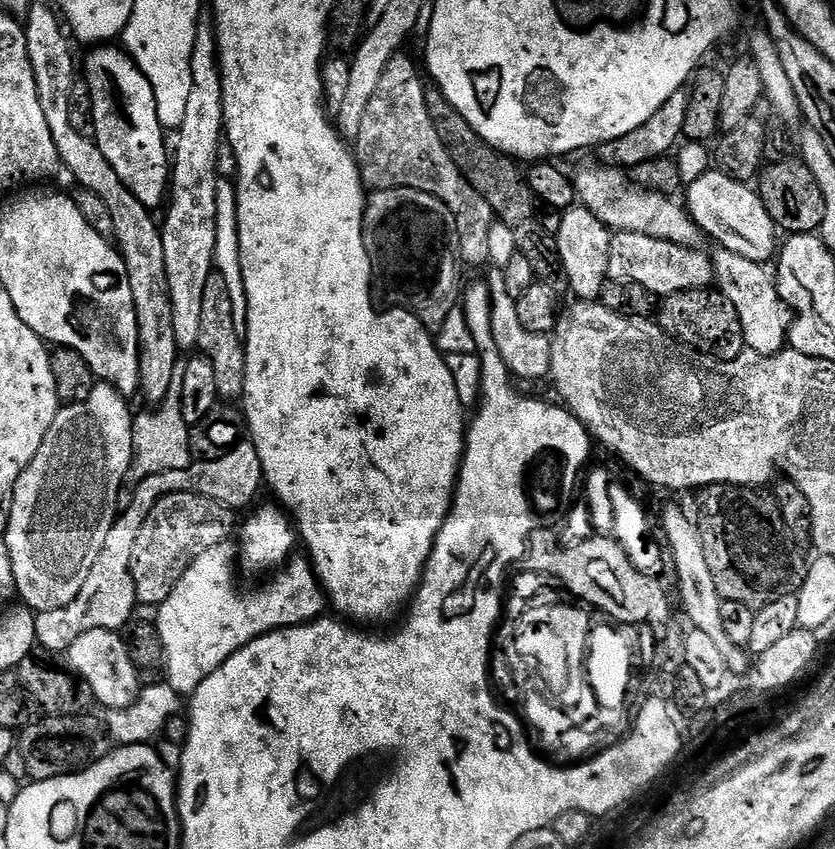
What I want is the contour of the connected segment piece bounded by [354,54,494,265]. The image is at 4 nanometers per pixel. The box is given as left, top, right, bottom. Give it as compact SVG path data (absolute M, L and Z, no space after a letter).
M398 54L394 58L390 58L386 70L382 70L382 78L378 81L378 90L374 90L374 98L370 98L370 106L366 106L366 114L362 114L362 130L358 130L358 138L354 141L354 155L356 165L360 168L360 178L364 181L365 189L368 190L381 192L391 188L413 188L414 190L422 190L426 194L434 194L434 198L438 198L438 202L442 202L446 206L446 210L450 210L450 214L454 214L459 259L463 263L465 260L468 264L487 265L490 261L490 226L494 223L490 202L486 202L486 198L482 198L482 194L478 194L478 190L474 190L474 186L470 186L470 182L466 182L466 178L458 170L458 166L454 166L454 158L450 158L446 146L442 146L442 138L438 138L438 130L434 130L434 122L430 122L430 114L426 110L426 98L424 97L425 81L420 81L420 76L416 73L415 62L404 55Z

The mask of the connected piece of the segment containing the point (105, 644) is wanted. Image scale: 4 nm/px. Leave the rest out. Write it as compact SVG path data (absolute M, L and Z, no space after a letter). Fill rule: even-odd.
M90 630L82 638L74 638L68 647L66 659L72 669L90 686L95 703L105 704L105 709L129 708L142 691L141 673L130 658L120 632Z

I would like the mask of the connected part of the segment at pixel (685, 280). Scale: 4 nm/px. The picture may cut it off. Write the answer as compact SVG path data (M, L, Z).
M618 232L612 237L608 279L617 284L646 286L653 296L663 298L695 288L712 288L714 273L712 257L696 246L675 244L662 238L650 238L646 234Z

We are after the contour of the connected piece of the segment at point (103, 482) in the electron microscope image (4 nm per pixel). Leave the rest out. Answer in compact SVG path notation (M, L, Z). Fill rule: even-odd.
M96 382L88 398L77 404L63 405L50 430L46 430L38 454L34 454L30 466L26 466L12 491L8 530L3 533L2 540L8 545L10 562L14 566L17 597L37 614L70 606L70 602L82 594L82 585L90 570L94 570L98 554L102 554L106 534L110 534L110 526L118 515L120 487L132 466L134 412L128 409L128 404L117 388Z

